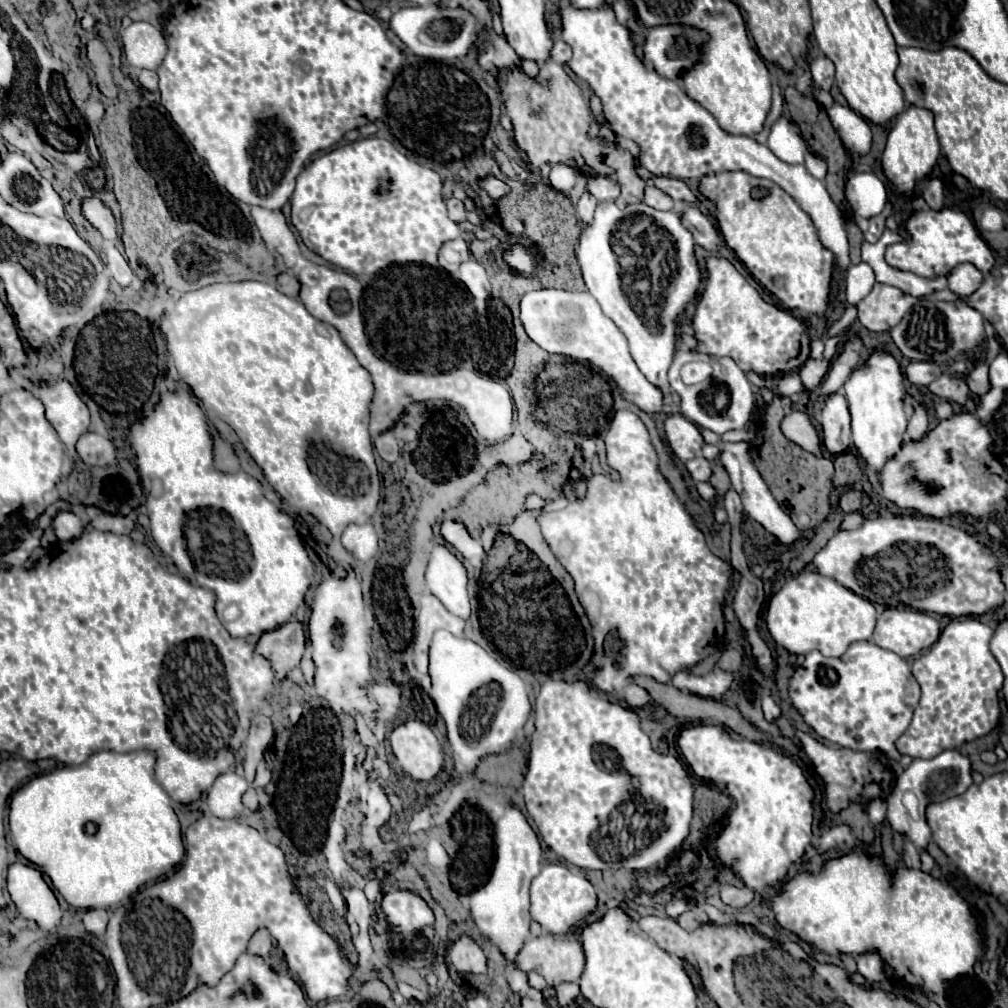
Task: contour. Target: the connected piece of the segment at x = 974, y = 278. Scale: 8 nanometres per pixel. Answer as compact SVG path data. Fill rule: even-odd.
M965 262L965 264L955 266L947 274L947 280L949 280L949 290L953 290L955 294L961 294L961 296L971 296L981 286L983 274L973 264Z

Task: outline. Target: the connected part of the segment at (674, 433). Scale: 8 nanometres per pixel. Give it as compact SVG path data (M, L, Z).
M671 414L665 420L665 438L673 454L683 462L695 458L703 448L703 438L697 426L679 414Z

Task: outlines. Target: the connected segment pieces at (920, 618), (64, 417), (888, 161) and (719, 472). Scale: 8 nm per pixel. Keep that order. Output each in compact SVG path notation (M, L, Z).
M887 608L877 620L873 642L901 658L911 658L929 648L939 638L939 632L939 622L925 612Z
M65 380L51 388L39 390L39 400L45 406L45 418L53 424L61 442L77 442L89 428L89 410Z
M907 106L905 112L897 116L895 126L889 132L887 146L881 156L883 174L895 186L897 192L901 192L905 198L911 198L919 180L929 178L933 174L937 158L939 158L939 140L933 126L933 114L925 108Z
M721 464L713 466L713 476L709 478L709 484L717 490L719 498L723 498L723 494L729 490L731 482L729 482L729 476L727 476L727 472L725 472L725 468Z

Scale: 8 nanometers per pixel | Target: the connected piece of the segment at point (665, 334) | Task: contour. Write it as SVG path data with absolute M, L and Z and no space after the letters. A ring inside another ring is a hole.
M601 202L593 224L583 226L577 248L587 290L599 302L603 314L621 328L637 368L653 386L661 388L665 404L673 402L667 370L675 354L675 318L685 304L697 298L703 282L693 244L693 236L683 228L677 210L659 212L647 204L633 204L621 210L615 202Z

